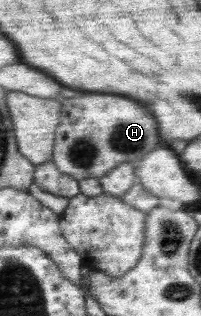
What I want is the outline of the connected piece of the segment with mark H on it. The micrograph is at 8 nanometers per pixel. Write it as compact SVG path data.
M105 93L65 95L61 101L60 120L55 130L52 162L59 171L77 181L100 178L122 163L138 163L144 155L159 148L159 131L153 115L139 103Z

